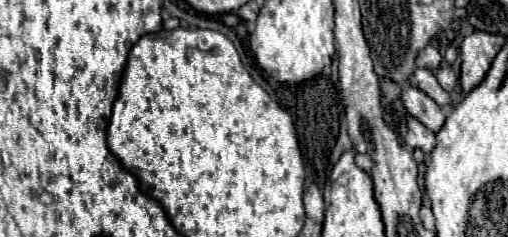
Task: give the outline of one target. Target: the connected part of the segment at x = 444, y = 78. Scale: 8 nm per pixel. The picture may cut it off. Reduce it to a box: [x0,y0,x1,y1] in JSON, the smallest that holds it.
[435,64,457,92]

